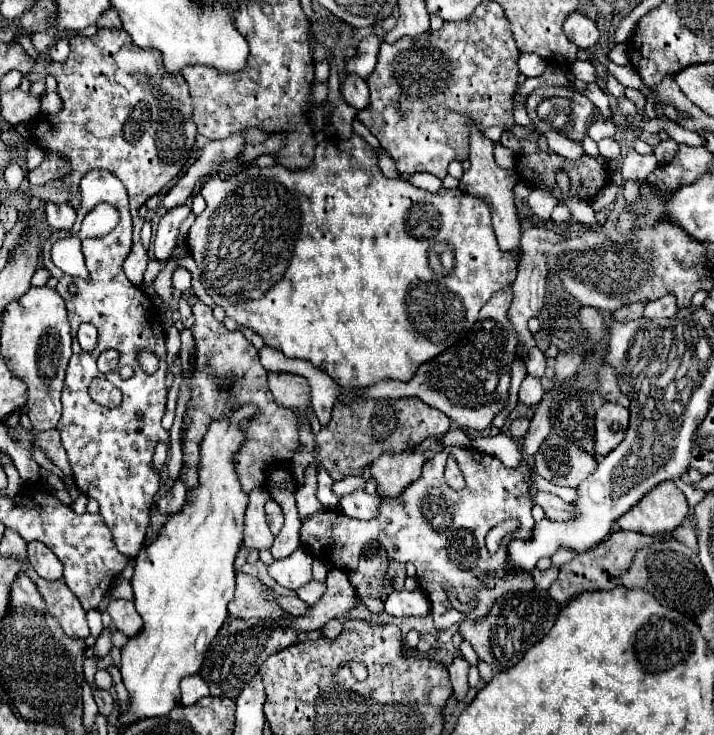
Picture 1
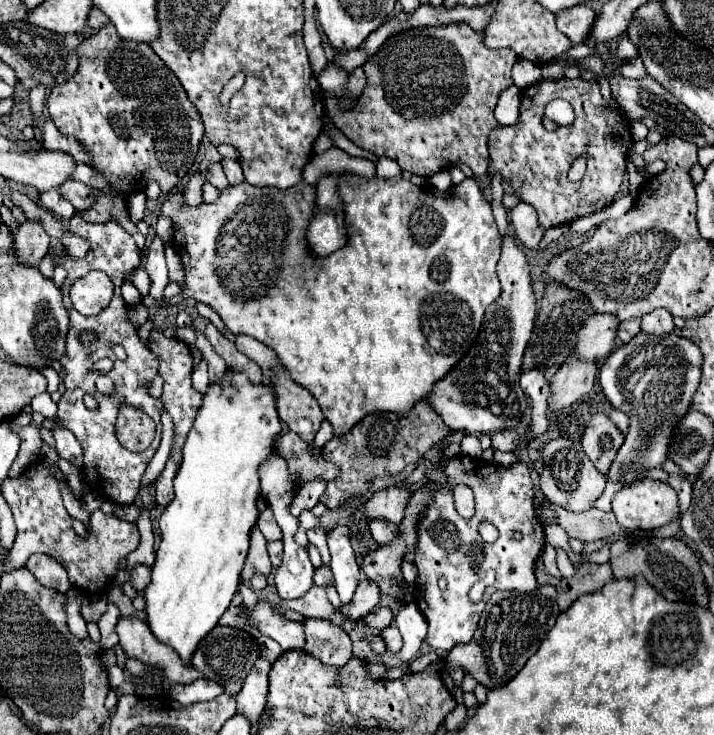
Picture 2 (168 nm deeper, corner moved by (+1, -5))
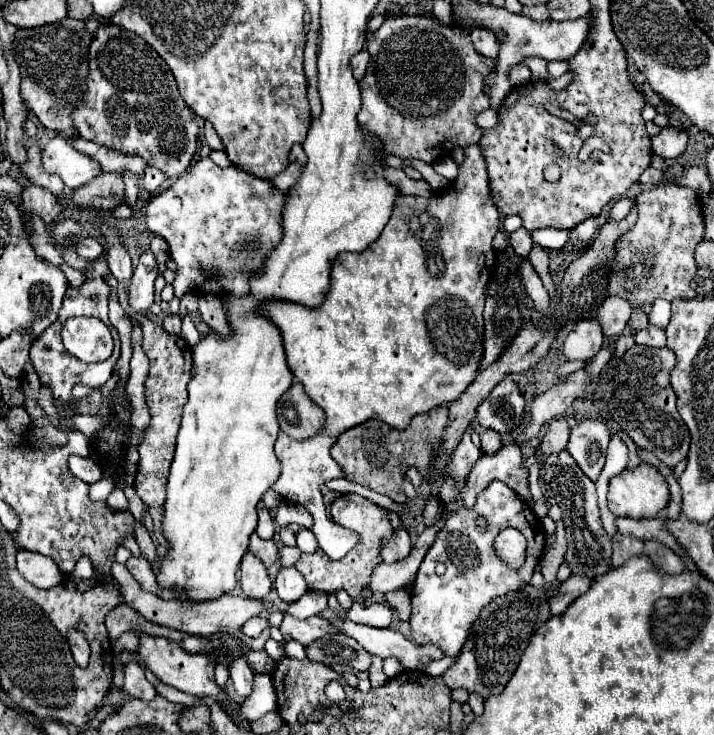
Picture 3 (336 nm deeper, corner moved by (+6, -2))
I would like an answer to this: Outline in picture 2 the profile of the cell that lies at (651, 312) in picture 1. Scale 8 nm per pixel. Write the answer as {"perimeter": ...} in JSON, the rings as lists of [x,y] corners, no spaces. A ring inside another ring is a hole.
{"perimeter":[[[654,309],[642,317],[642,331],[650,335],[662,335],[674,331],[674,319],[666,309]]]}

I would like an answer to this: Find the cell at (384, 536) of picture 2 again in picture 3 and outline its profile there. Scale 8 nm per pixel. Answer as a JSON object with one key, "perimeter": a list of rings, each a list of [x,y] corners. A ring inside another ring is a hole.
{"perimeter":[[[401,526],[399,530],[395,530],[395,534],[391,536],[391,540],[381,548],[381,558],[383,562],[399,562],[405,556],[409,556],[411,552],[411,538],[405,526]]]}

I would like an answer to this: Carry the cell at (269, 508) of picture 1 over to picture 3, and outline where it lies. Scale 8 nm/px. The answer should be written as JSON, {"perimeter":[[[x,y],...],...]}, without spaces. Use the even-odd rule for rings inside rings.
{"perimeter":[[[259,502],[259,506],[257,506],[257,512],[259,512],[259,524],[257,524],[257,534],[261,536],[261,538],[265,538],[265,540],[269,540],[269,538],[273,538],[273,534],[275,534],[275,520],[273,520],[273,516],[271,516],[271,512]]]}

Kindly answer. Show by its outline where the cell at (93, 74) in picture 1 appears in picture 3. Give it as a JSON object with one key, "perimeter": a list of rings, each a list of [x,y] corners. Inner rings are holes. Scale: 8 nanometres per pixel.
{"perimeter":[[[103,22],[89,48],[89,78],[85,102],[73,110],[73,122],[81,138],[97,142],[101,146],[115,148],[127,156],[139,154],[149,166],[159,168],[167,178],[179,178],[191,164],[195,156],[195,144],[199,134],[199,124],[193,110],[179,96],[177,82],[165,64],[165,60],[137,34],[115,26],[113,22]]]}

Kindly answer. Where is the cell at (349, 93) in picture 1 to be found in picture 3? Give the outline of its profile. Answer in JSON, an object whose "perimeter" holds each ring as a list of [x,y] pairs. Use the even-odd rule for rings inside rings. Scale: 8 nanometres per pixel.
{"perimeter":[[[361,50],[357,52],[353,58],[351,58],[351,68],[353,68],[353,76],[357,80],[363,78],[365,70],[367,70],[367,64],[369,64],[369,52],[367,50]]]}

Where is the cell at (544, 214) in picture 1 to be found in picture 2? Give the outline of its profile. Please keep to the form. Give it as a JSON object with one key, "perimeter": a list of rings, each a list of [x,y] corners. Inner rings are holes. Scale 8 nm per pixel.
{"perimeter":[[[518,203],[512,209],[512,225],[514,225],[514,233],[516,237],[530,249],[536,249],[544,237],[544,229],[542,225],[538,227],[538,215],[534,213],[532,205],[526,203]]]}

